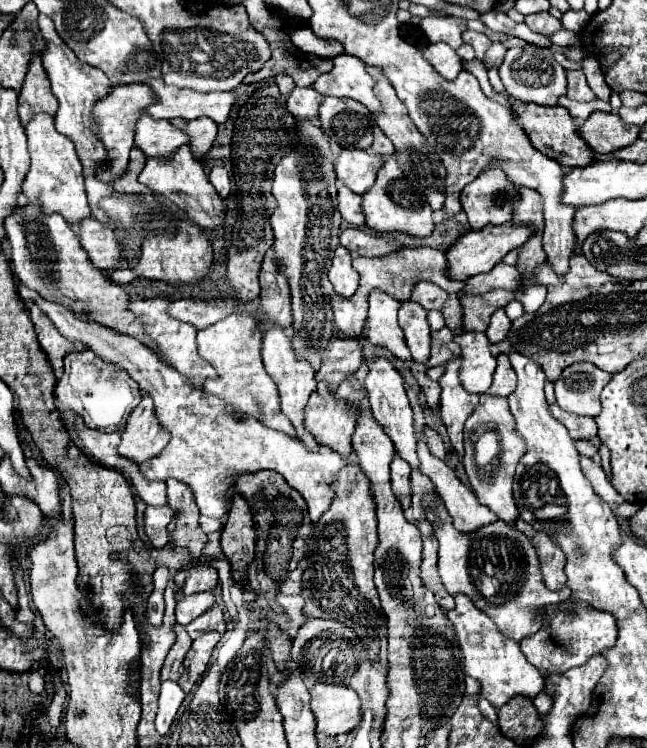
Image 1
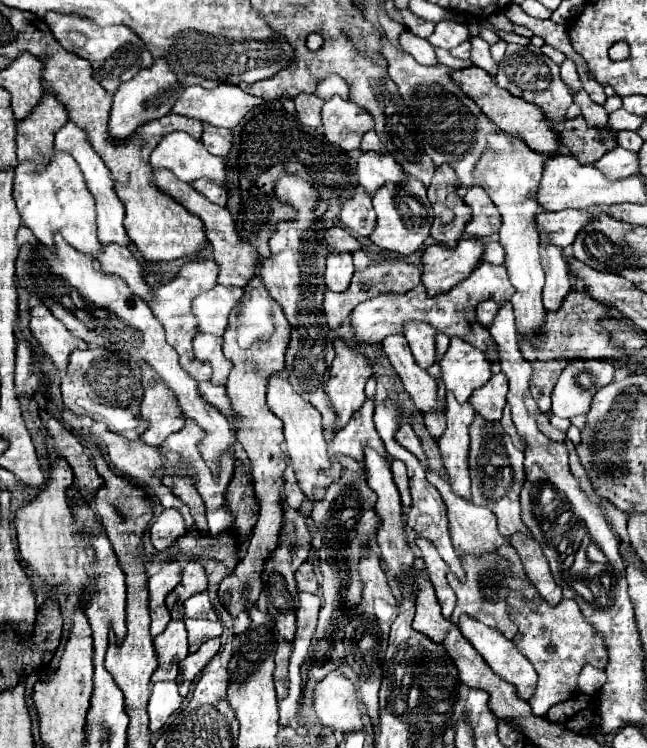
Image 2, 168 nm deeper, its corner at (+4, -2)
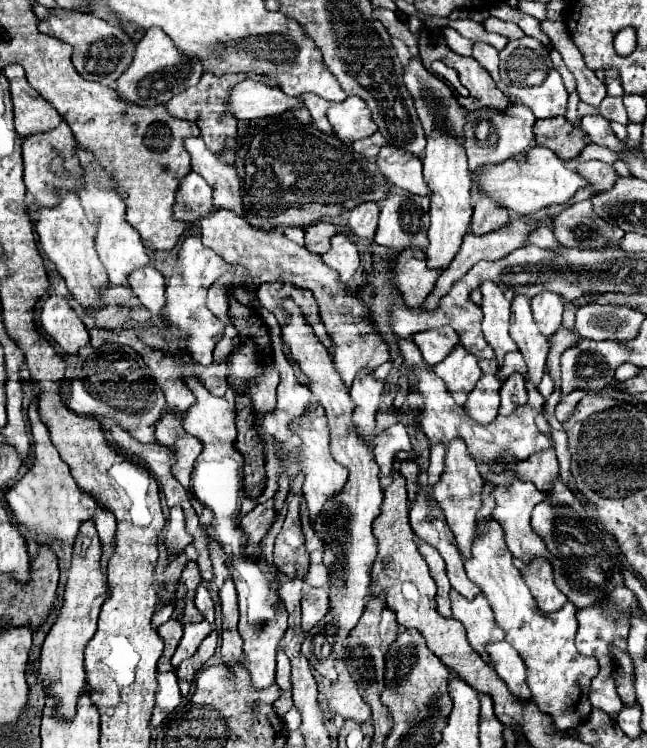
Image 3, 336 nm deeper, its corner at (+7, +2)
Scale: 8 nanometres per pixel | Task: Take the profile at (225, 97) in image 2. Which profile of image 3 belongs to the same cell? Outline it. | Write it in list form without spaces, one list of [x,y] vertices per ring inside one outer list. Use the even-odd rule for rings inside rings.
[[[244,80],[232,86],[226,100],[226,112],[236,120],[254,120],[282,114],[296,106],[302,106],[300,98],[290,98],[280,88],[270,88],[254,80]]]

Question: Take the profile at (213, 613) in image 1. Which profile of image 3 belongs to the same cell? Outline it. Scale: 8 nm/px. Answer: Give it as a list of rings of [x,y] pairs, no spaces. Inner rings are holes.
[[[208,620],[194,622],[194,624],[184,624],[184,636],[182,636],[182,640],[180,640],[180,644],[178,644],[178,648],[172,656],[172,666],[176,668],[184,658],[190,658],[198,650],[200,642],[210,632],[212,632],[212,624]]]

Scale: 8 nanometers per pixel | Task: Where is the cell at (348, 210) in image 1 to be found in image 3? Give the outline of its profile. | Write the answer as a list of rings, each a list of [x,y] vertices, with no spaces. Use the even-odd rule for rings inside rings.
[[[376,202],[358,204],[354,210],[350,210],[348,226],[360,238],[374,238],[378,226],[378,204]]]

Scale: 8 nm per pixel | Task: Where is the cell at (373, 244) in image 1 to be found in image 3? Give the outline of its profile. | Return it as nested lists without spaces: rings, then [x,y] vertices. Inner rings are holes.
[[[316,222],[314,226],[308,226],[306,230],[306,248],[314,254],[324,254],[330,250],[330,238],[334,234],[338,234],[334,224]]]

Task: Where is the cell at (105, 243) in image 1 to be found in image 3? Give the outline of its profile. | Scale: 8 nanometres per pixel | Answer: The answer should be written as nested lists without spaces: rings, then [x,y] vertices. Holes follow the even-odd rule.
[[[144,266],[144,268],[130,272],[128,282],[130,282],[134,294],[140,298],[140,302],[152,314],[158,314],[164,304],[164,276],[156,268]]]

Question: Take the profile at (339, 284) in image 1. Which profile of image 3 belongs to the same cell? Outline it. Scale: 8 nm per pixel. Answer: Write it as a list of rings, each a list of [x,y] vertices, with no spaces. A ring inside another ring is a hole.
[[[336,234],[332,238],[332,248],[326,254],[322,254],[322,262],[328,268],[334,268],[338,272],[340,280],[346,284],[352,278],[352,274],[356,272],[360,258],[358,258],[356,246],[344,234]]]

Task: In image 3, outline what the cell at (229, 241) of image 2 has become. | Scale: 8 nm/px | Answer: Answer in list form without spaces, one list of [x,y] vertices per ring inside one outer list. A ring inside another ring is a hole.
[[[214,210],[208,216],[200,220],[202,228],[202,242],[204,246],[218,252],[230,266],[242,266],[246,268],[244,282],[274,282],[274,280],[286,280],[300,288],[310,288],[318,306],[320,306],[320,318],[328,330],[328,336],[332,340],[332,362],[336,372],[340,374],[346,388],[352,386],[352,380],[360,370],[374,372],[380,364],[390,360],[388,346],[380,338],[380,334],[372,328],[372,322],[368,318],[368,310],[364,304],[346,290],[346,286],[338,280],[338,274],[326,264],[322,264],[320,256],[308,252],[306,248],[294,244],[292,240],[284,238],[278,230],[274,232],[260,232],[252,228],[242,216],[230,212],[230,210]]]

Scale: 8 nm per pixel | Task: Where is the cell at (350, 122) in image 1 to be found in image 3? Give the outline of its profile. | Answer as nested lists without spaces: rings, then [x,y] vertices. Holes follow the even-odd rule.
[[[350,96],[344,102],[334,102],[326,112],[334,134],[340,140],[354,142],[376,132],[376,124],[370,116],[366,102],[358,96]]]

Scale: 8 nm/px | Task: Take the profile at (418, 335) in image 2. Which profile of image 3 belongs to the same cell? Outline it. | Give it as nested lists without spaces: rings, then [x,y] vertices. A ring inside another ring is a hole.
[[[442,326],[442,328],[434,328],[434,330],[416,332],[412,336],[412,340],[420,348],[424,362],[434,366],[434,364],[442,362],[442,358],[458,344],[458,334],[450,326]]]

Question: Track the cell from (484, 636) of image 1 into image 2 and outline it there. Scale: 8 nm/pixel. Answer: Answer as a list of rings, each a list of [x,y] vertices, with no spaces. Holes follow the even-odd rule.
[[[461,616],[459,630],[473,644],[473,648],[483,656],[483,660],[491,666],[491,670],[517,688],[519,698],[531,698],[533,696],[535,686],[537,686],[537,672],[535,672],[533,664],[523,654],[517,652],[517,648],[515,648],[515,644],[511,640],[507,640],[501,632],[497,632],[497,630],[493,630],[493,628],[473,620],[473,618],[469,618],[469,616]]]

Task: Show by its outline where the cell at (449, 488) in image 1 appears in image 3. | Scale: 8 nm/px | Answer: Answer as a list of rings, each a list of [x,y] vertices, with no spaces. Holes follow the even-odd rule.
[[[488,518],[476,524],[476,536],[472,542],[472,556],[462,558],[468,578],[480,586],[496,616],[496,624],[506,632],[506,640],[518,650],[528,668],[528,688],[536,706],[550,714],[556,728],[568,732],[582,724],[592,706],[588,702],[590,682],[598,674],[598,660],[582,656],[574,646],[576,636],[576,608],[570,600],[556,612],[542,612],[536,600],[512,564],[512,554],[506,548],[502,526]]]

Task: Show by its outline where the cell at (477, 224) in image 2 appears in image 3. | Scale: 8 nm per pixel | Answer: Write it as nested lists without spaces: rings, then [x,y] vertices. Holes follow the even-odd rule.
[[[478,194],[476,202],[474,202],[474,216],[472,216],[472,232],[474,234],[484,234],[484,232],[492,232],[496,228],[502,228],[504,224],[508,224],[508,210],[498,206],[494,200],[490,200],[486,194]]]

